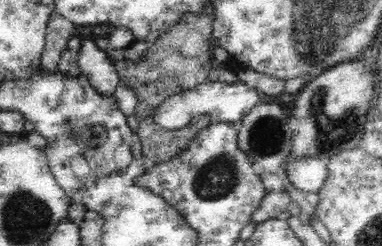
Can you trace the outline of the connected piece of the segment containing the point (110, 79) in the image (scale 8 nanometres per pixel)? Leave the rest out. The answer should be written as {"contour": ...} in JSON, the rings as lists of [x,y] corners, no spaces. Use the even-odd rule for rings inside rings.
{"contour":[[[80,38],[81,49],[78,51],[78,66],[81,73],[91,80],[91,84],[101,95],[114,92],[121,79],[106,51],[102,51],[94,43],[94,38]]]}

